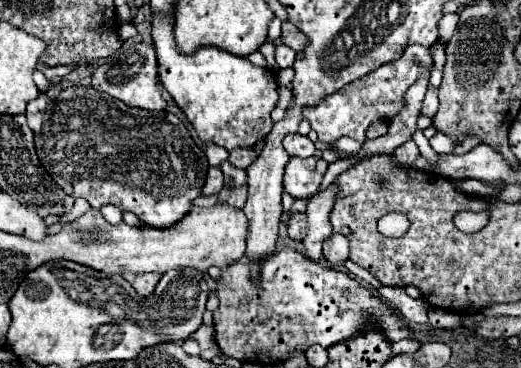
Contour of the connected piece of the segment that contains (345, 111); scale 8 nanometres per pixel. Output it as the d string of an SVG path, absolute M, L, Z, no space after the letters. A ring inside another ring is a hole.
M408 46L400 60L394 60L390 64L382 64L374 72L366 74L364 78L358 78L350 84L346 84L342 90L324 96L316 106L306 106L302 110L304 118L310 120L312 130L316 130L318 140L324 144L336 144L340 136L350 136L358 142L366 140L366 128L372 122L378 120L392 120L404 106L406 106L406 90L420 78L424 70L432 70L434 60L428 48L424 46ZM414 58L418 58L420 64L414 64Z

